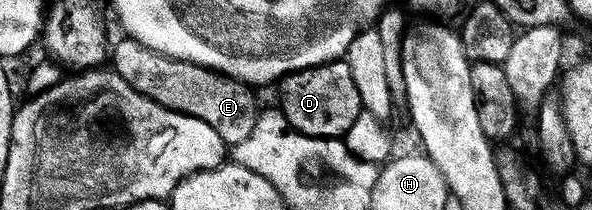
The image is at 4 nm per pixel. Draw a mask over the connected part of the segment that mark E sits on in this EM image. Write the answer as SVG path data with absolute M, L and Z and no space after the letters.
M122 39L116 44L114 41L109 52L109 64L116 74L129 82L129 86L133 86L133 90L157 102L162 108L209 122L209 126L221 134L228 146L236 146L250 137L260 109L255 108L255 96L251 93L254 91L242 80L234 80L231 76L216 72L214 68L202 68L200 64L188 60L163 56L136 40Z

